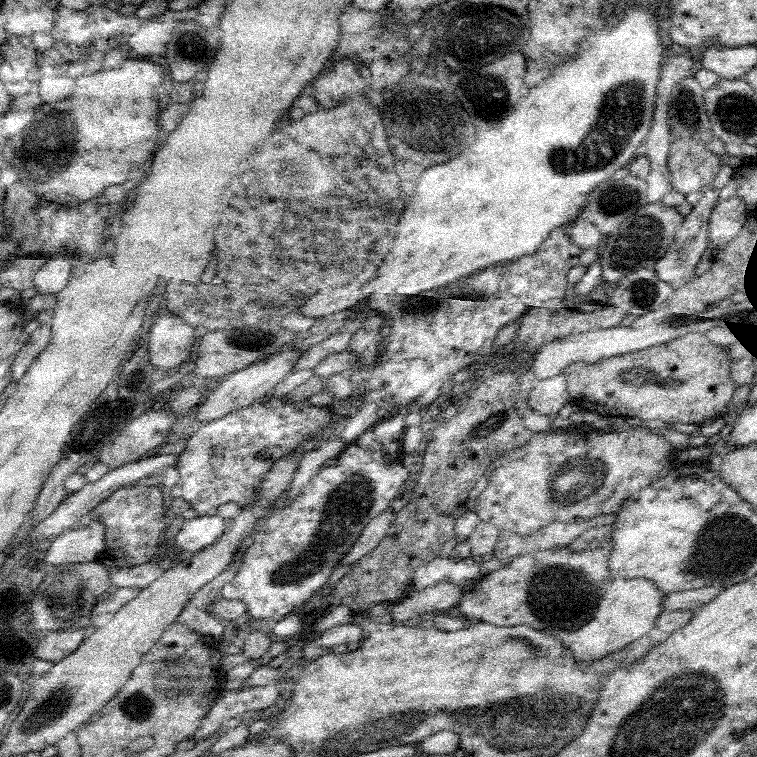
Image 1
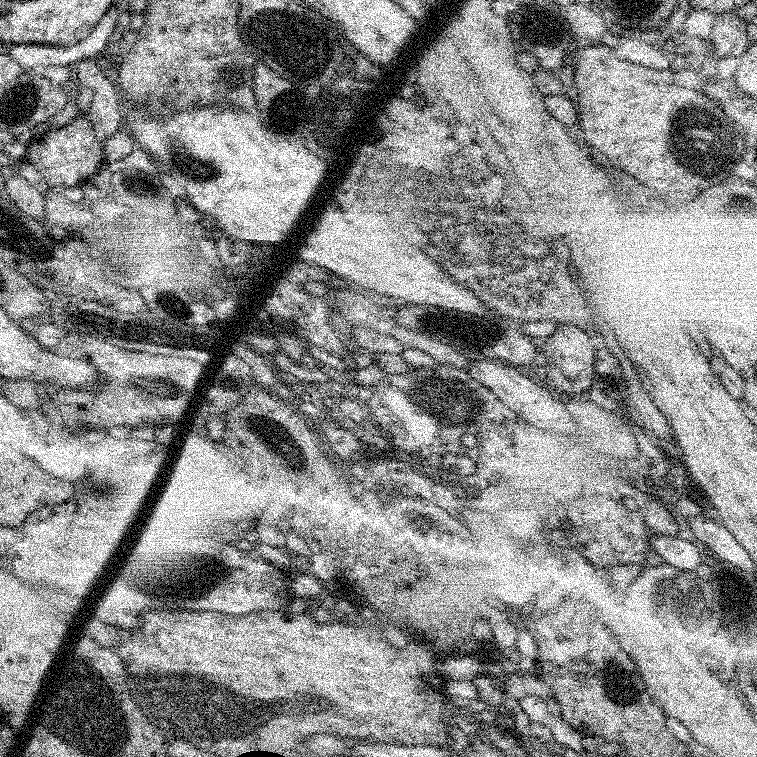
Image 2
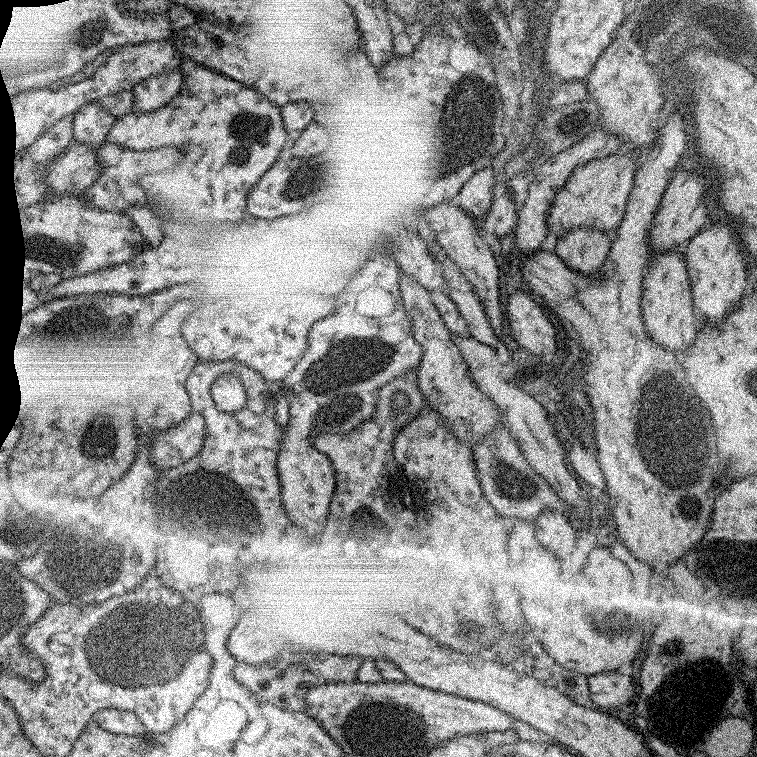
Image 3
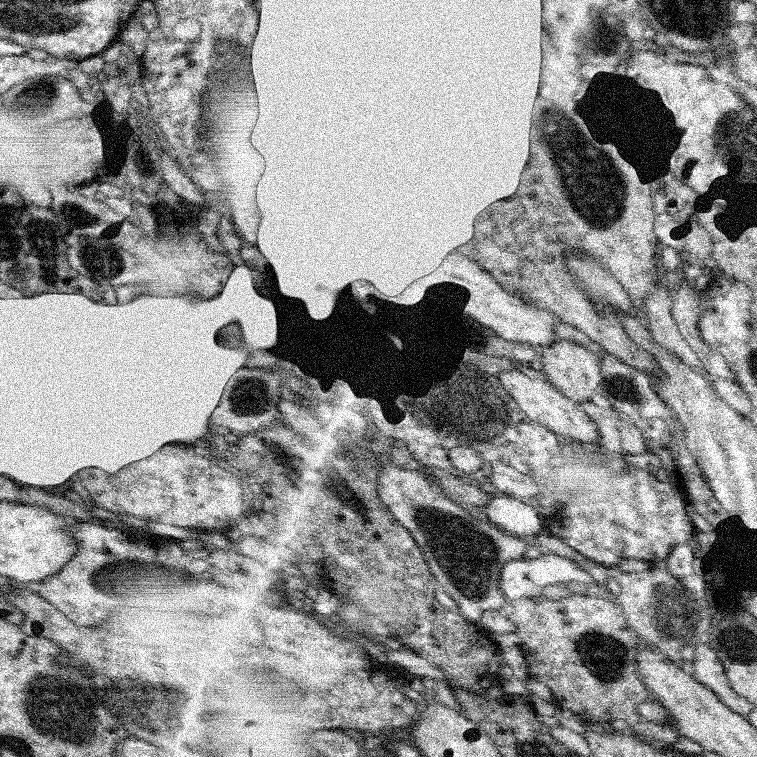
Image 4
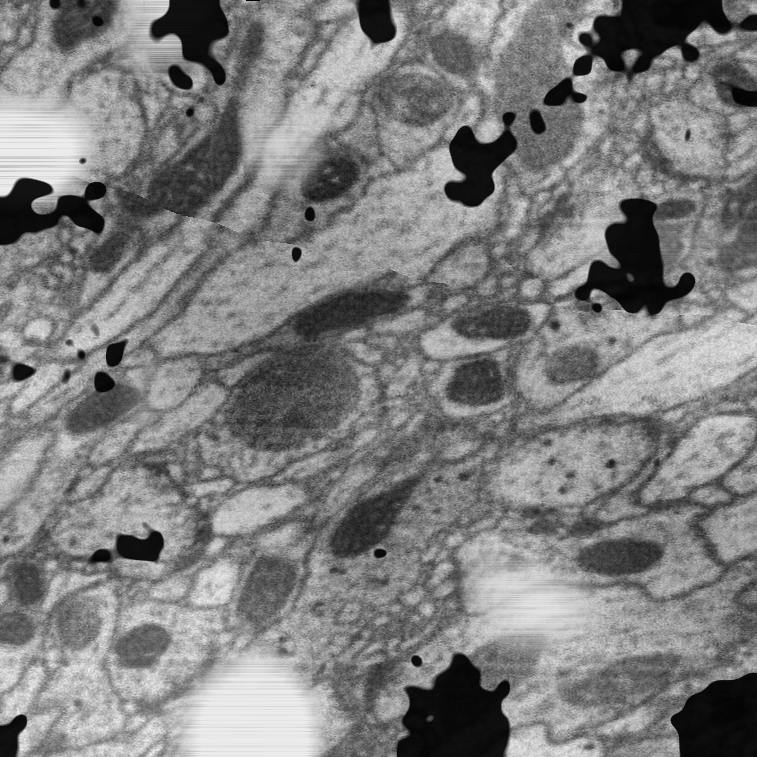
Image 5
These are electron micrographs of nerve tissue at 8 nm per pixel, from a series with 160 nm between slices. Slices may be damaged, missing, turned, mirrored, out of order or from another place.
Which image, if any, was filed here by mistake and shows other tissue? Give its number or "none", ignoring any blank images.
3

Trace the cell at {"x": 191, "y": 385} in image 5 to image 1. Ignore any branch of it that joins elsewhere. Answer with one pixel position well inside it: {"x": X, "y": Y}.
{"x": 168, "y": 343}

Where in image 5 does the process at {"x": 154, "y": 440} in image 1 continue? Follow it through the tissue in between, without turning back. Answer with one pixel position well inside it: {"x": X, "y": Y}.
{"x": 114, "y": 443}

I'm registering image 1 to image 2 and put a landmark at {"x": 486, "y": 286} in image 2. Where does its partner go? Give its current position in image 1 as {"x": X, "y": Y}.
{"x": 250, "y": 292}

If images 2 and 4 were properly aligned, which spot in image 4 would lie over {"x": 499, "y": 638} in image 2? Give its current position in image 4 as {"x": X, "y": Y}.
{"x": 485, "y": 633}

